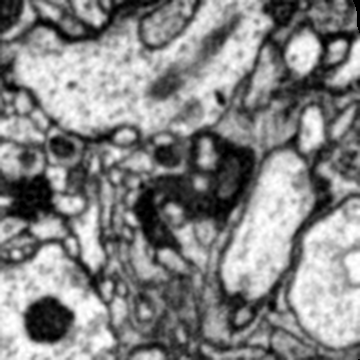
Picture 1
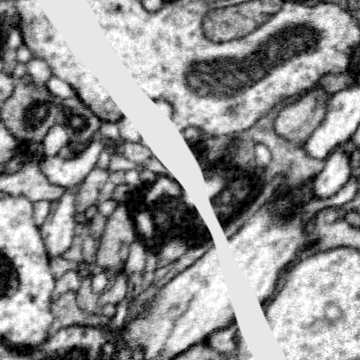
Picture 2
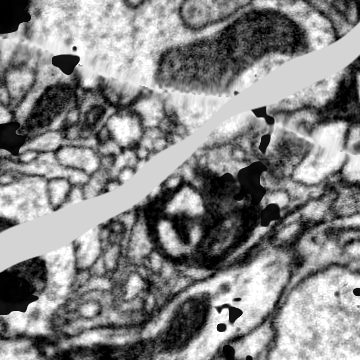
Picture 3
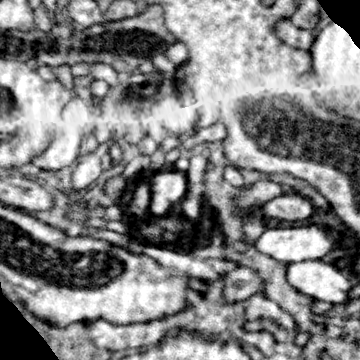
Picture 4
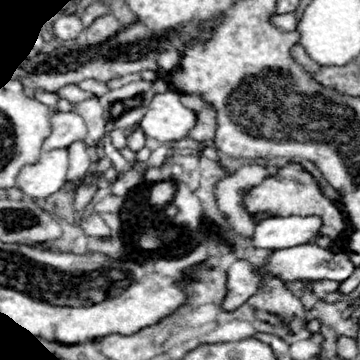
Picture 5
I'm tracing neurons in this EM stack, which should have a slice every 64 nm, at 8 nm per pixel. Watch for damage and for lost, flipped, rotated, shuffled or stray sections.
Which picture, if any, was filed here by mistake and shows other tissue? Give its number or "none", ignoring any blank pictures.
none

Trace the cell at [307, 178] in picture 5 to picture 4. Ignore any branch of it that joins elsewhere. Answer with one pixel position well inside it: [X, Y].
[293, 207]

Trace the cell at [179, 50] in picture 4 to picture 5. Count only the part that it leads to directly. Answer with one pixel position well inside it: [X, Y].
[170, 61]

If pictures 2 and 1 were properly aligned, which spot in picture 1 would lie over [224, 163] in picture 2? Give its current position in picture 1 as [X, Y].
[204, 162]

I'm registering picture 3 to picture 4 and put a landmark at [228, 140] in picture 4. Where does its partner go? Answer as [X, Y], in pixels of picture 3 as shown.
[187, 117]

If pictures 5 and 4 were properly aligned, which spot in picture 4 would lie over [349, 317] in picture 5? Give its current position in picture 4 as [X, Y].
[332, 340]

